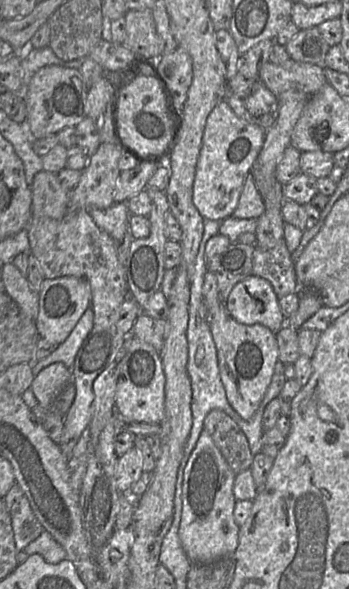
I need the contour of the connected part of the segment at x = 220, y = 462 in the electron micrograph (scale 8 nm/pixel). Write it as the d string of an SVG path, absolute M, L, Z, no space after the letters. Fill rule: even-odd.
M202 430L185 468L182 485L182 515L178 535L192 563L210 564L230 559L238 546L239 525L233 511L236 475L206 430Z

